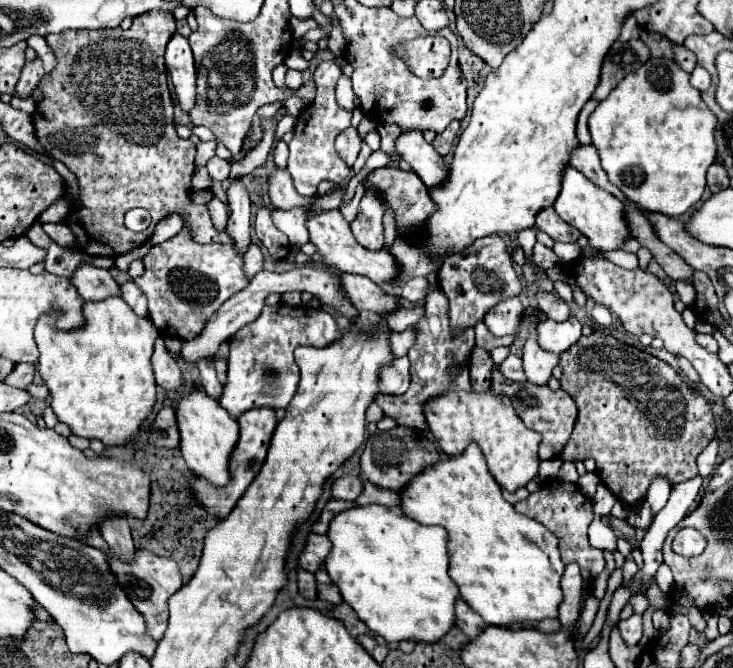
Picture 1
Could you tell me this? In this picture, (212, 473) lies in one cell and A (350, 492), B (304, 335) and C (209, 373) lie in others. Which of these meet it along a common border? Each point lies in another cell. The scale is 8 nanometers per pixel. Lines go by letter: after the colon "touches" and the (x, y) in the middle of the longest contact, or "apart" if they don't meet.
A: apart
B: touches (227, 411)
C: touches (208, 395)

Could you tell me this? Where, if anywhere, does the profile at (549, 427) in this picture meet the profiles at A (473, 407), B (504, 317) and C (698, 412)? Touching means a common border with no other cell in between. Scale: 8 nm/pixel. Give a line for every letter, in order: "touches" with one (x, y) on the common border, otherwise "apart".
A: touches (521, 420)
B: apart
C: touches (576, 417)

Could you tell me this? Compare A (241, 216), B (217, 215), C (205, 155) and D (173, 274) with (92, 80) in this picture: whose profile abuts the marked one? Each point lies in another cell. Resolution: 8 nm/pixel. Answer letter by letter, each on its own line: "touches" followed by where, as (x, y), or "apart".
A: touches (229, 237)
B: touches (211, 221)
C: touches (194, 157)
D: touches (204, 243)

